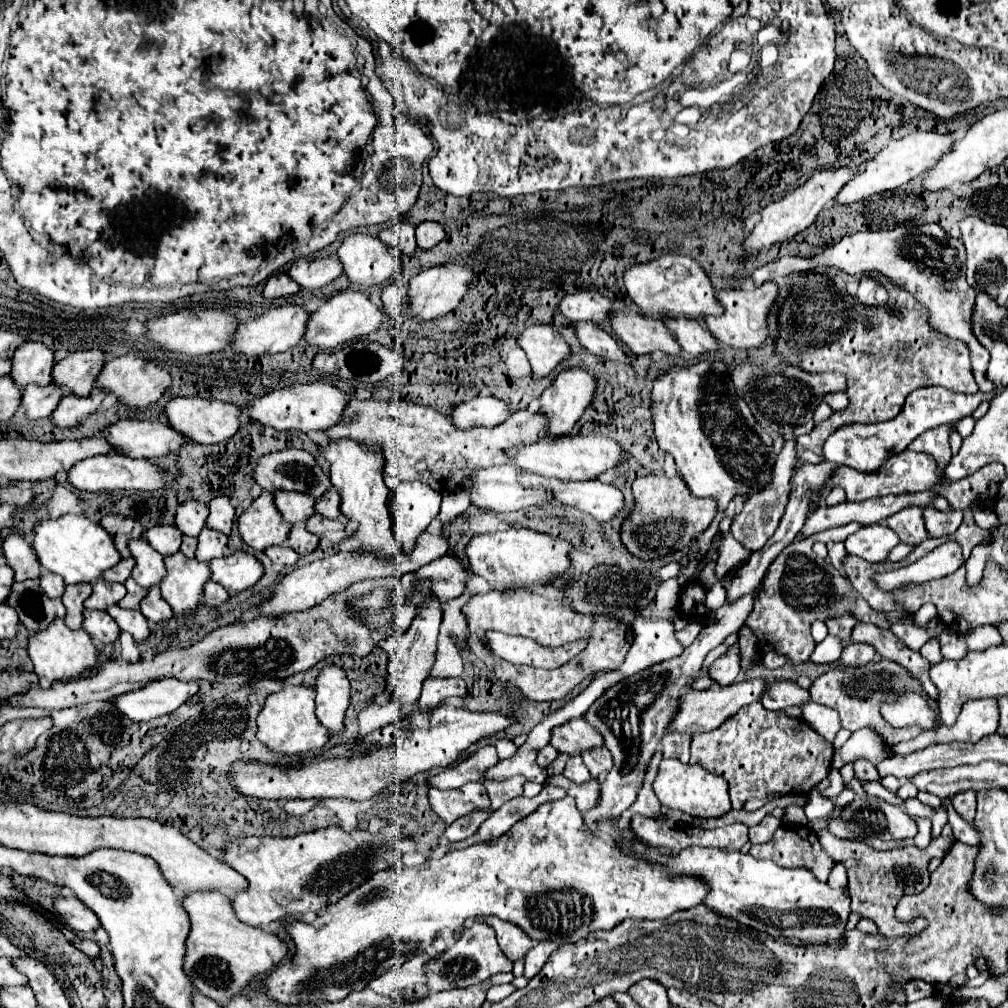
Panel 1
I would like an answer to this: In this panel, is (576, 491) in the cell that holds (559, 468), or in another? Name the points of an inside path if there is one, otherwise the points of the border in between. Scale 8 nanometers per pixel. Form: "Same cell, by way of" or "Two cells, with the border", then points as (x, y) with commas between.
Two cells, with the border (525, 472), (535, 473), (539, 476), (549, 478), (556, 478), (557, 480), (562, 480), (563, 482), (571, 480), (583, 481), (590, 479), (598, 479)

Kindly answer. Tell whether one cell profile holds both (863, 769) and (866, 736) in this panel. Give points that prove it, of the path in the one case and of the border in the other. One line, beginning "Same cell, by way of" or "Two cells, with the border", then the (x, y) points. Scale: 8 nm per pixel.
Two cells, with the border (853, 763), (855, 760), (864, 757), (877, 767)

